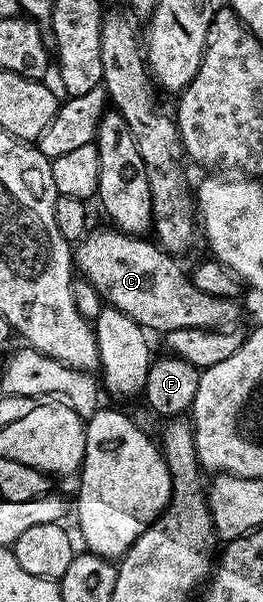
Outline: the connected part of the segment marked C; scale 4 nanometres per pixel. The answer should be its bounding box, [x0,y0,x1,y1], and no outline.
[73,226,242,334]

